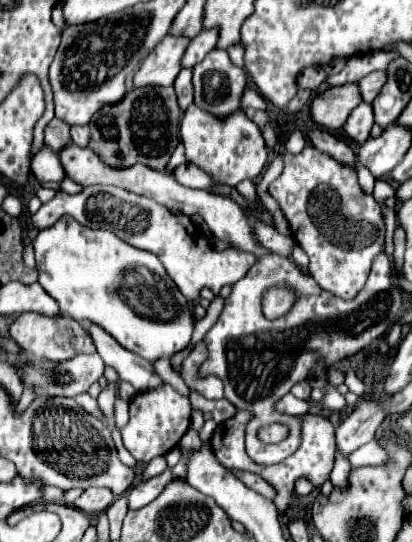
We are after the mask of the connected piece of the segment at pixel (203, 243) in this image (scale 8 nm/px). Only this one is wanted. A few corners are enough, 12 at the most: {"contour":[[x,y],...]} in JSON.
{"contour":[[119,187],[59,191],[33,215],[63,215],[155,253],[187,301],[219,295],[255,263],[215,251],[189,217]]}

